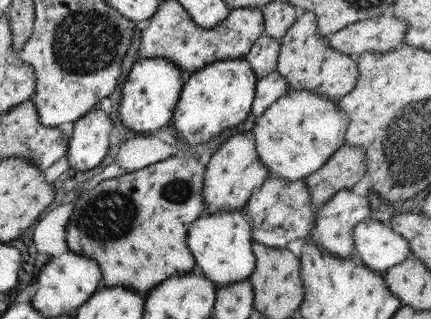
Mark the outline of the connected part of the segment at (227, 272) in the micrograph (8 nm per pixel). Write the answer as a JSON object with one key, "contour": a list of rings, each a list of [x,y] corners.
{"contour":[[[241,210],[199,215],[191,222],[186,234],[186,243],[194,260],[194,270],[208,278],[216,288],[247,279],[254,269],[250,220]]]}

